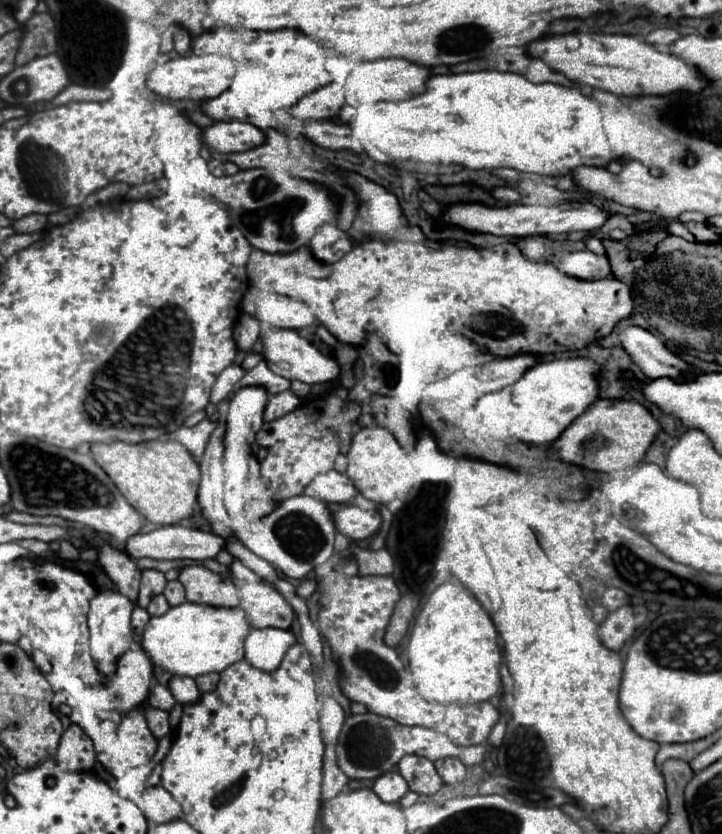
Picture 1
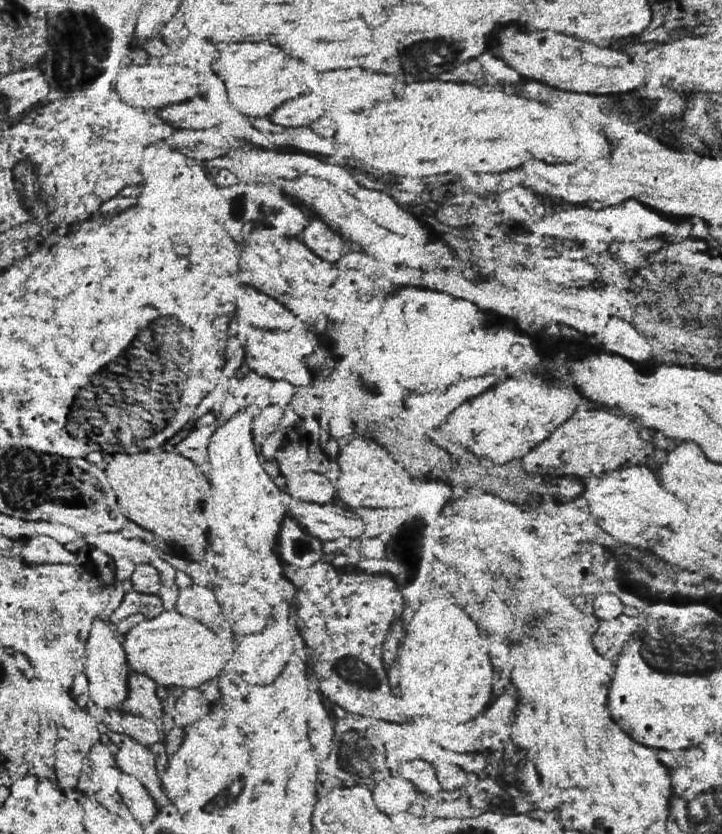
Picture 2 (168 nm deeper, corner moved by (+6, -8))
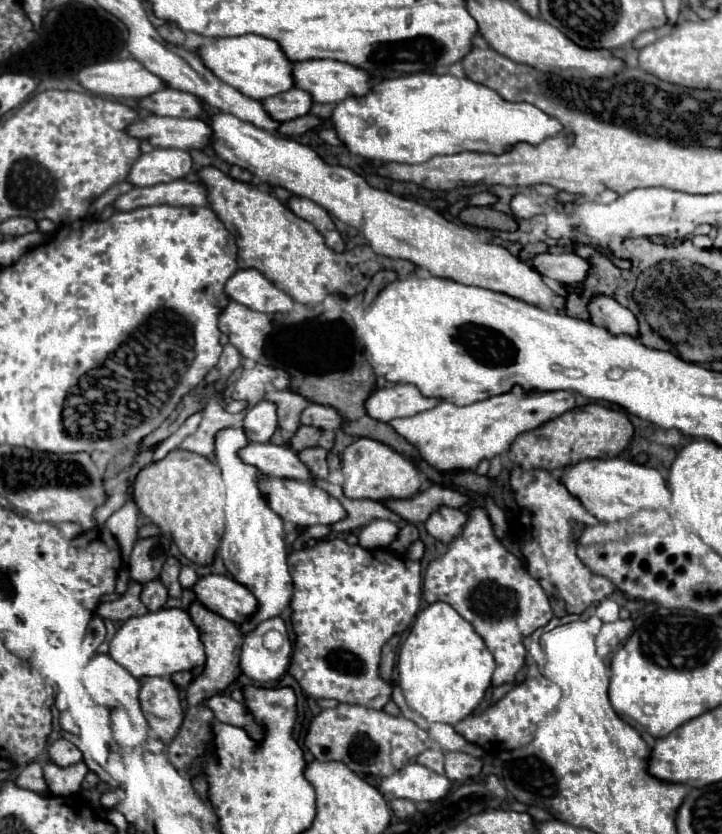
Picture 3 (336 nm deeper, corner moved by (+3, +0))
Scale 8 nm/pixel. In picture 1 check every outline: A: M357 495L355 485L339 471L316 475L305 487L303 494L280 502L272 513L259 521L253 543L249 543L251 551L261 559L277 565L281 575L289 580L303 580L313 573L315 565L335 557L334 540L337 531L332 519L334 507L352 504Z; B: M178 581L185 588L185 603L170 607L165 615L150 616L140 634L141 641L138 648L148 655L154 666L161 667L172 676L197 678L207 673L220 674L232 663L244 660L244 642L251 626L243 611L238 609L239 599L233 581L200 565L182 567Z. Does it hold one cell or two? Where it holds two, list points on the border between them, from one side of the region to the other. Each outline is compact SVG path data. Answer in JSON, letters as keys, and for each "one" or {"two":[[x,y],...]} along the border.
{"A":{"two":[[303,494],[319,498],[333,507]]},"B":{"two":[[186,601],[199,602],[210,606],[237,608]]}}

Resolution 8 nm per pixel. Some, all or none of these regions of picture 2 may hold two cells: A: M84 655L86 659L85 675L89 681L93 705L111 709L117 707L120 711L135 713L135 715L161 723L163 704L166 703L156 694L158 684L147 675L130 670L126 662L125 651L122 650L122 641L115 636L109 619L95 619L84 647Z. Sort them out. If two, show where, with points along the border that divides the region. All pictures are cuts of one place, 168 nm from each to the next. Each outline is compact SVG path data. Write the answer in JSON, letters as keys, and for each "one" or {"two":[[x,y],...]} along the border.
{"A":{"two":[[131,671],[126,679],[127,692],[117,707]]}}

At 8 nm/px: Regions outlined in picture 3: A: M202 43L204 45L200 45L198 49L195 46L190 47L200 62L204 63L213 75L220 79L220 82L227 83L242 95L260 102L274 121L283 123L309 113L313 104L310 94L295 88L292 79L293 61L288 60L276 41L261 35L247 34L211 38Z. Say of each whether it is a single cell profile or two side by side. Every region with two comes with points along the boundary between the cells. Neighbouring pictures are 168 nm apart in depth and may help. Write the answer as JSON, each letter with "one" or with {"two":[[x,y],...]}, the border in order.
{"A":{"two":[[294,88],[288,88],[283,92],[272,94],[258,101]]}}

